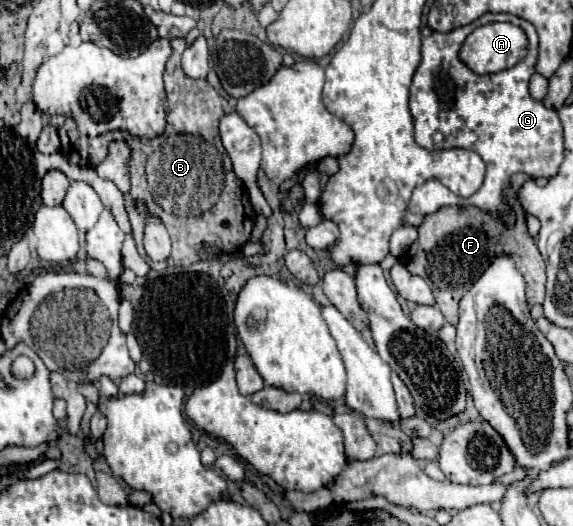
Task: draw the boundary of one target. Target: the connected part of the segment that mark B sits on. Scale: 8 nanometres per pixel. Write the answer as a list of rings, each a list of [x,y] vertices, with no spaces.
[[[183,38],[171,40],[171,46],[173,46],[173,54],[167,62],[167,72],[165,72],[165,90],[167,90],[167,102],[169,102],[167,132],[161,134],[159,138],[153,138],[153,140],[143,140],[143,138],[125,136],[125,134],[117,136],[117,138],[113,134],[99,136],[91,146],[89,162],[85,166],[95,168],[109,154],[109,144],[113,140],[125,140],[129,144],[129,148],[133,148],[133,152],[129,156],[131,176],[137,176],[137,180],[145,182],[147,196],[151,196],[151,202],[147,204],[147,208],[151,214],[159,216],[169,230],[169,236],[173,242],[169,266],[189,266],[193,262],[207,258],[207,252],[199,250],[199,244],[203,244],[203,242],[213,244],[215,252],[219,252],[219,250],[221,252],[235,252],[235,250],[243,248],[251,236],[251,228],[255,224],[257,214],[249,202],[245,186],[241,182],[237,186],[237,176],[231,168],[231,160],[229,160],[229,156],[221,144],[221,138],[219,138],[219,120],[231,112],[227,100],[221,98],[217,94],[217,90],[213,90],[209,86],[207,80],[193,80],[183,74],[183,70],[181,70],[181,52],[185,50]]]

